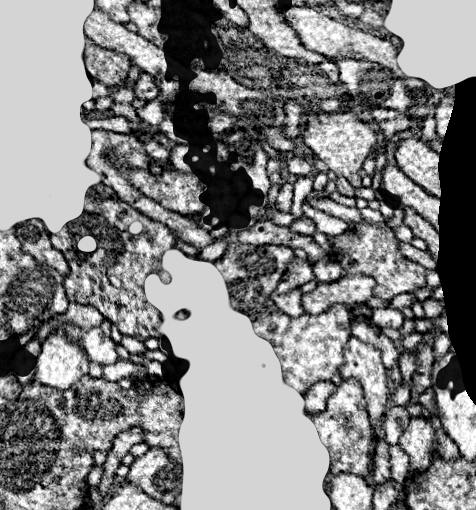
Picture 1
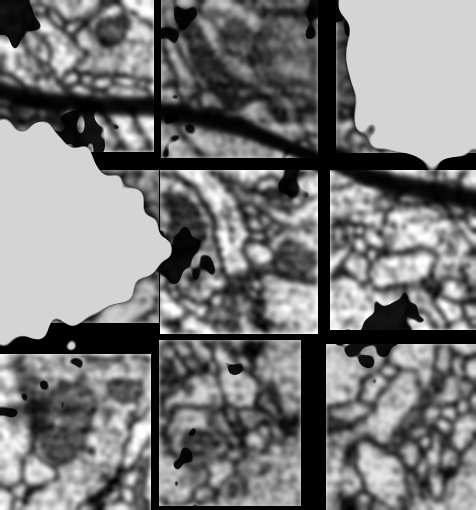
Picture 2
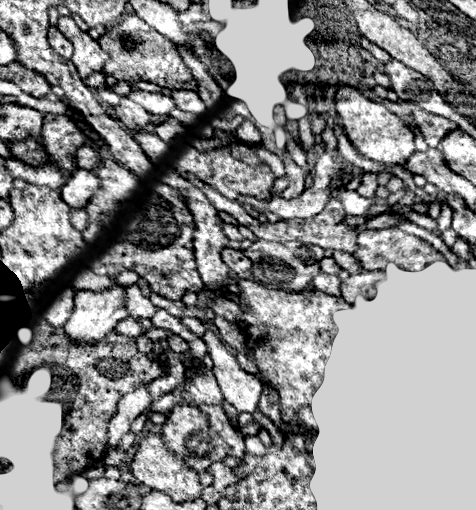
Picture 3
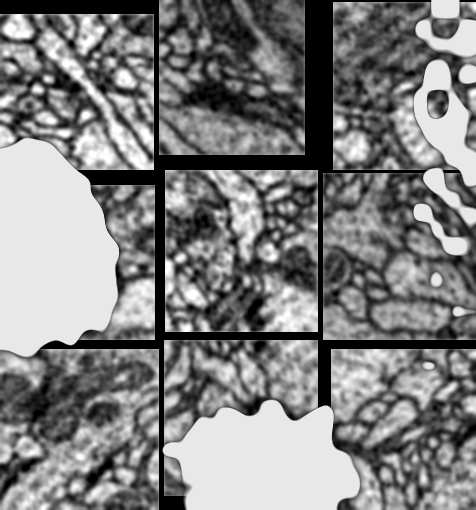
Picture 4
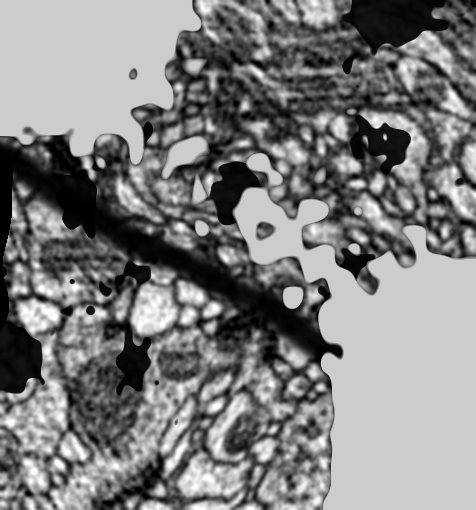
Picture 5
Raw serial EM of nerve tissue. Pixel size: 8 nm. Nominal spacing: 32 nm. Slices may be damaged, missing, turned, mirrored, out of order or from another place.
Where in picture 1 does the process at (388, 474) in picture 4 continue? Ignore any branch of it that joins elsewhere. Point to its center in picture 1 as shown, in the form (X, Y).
(382, 472)

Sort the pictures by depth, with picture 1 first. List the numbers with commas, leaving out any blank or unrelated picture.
1, 5, 3, 2, 4

